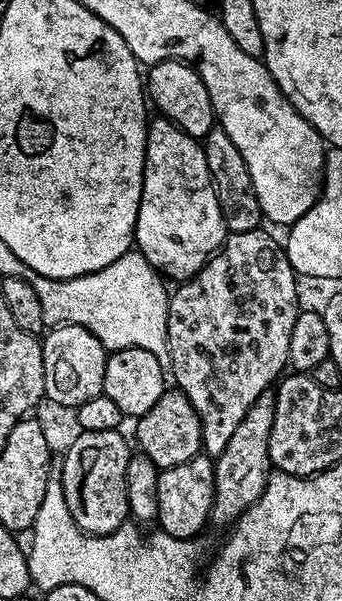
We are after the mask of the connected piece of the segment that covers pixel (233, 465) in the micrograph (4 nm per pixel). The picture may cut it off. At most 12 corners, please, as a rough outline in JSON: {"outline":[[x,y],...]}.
{"outline":[[266,392],[214,461],[212,525],[265,493],[276,397]]}

